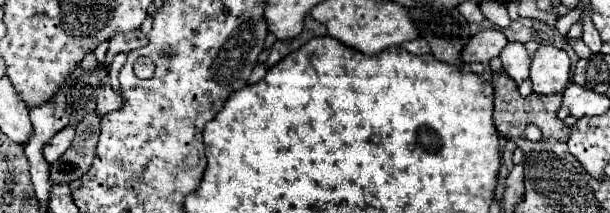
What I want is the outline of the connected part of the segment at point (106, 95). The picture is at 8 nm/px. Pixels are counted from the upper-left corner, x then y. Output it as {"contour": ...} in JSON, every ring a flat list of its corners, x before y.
{"contour":[[104,84,104,86,98,88,98,106,96,106,96,112,98,112,98,114,114,112,114,110,118,110,122,104,124,104,122,96,116,96,108,84]]}

